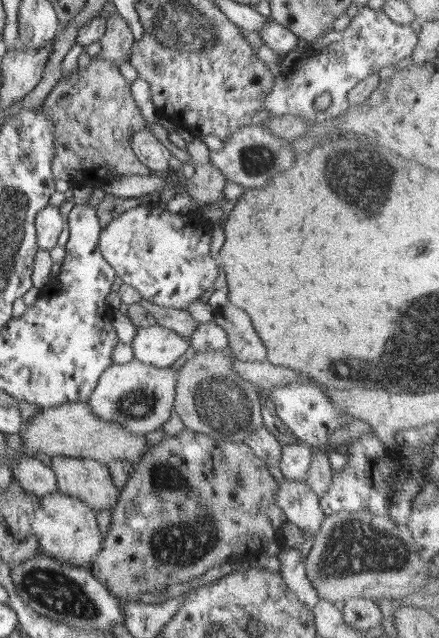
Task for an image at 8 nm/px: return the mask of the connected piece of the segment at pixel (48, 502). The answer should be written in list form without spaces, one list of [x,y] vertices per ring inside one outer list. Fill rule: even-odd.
[[[57,490],[39,500],[31,527],[39,541],[42,554],[71,566],[89,569],[92,560],[102,549],[105,539],[101,528],[102,519],[98,516],[100,514],[88,507],[88,503]]]

